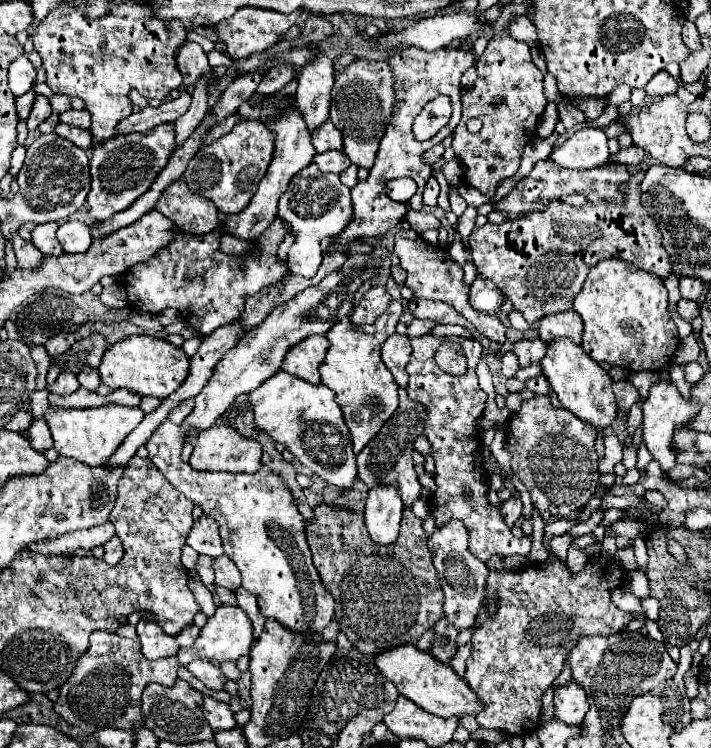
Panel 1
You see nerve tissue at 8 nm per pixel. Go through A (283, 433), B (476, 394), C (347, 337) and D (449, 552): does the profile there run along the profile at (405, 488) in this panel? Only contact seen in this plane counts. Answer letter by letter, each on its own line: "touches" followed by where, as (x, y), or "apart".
A: touches (356, 465)
B: touches (422, 405)
C: touches (379, 429)
D: apart

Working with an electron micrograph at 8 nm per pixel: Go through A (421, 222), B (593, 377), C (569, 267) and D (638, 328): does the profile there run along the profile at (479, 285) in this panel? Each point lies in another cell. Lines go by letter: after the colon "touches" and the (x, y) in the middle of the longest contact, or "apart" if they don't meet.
A: apart
B: apart
C: touches (494, 283)
D: apart

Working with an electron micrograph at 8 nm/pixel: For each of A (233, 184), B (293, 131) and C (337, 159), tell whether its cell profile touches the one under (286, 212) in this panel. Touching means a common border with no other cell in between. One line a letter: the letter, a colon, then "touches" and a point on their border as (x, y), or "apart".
A: apart
B: touches (287, 187)
C: touches (322, 170)

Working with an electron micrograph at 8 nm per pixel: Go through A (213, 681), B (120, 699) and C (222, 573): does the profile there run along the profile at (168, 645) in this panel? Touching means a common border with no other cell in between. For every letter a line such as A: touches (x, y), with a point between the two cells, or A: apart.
A: apart
B: touches (151, 659)
C: apart

